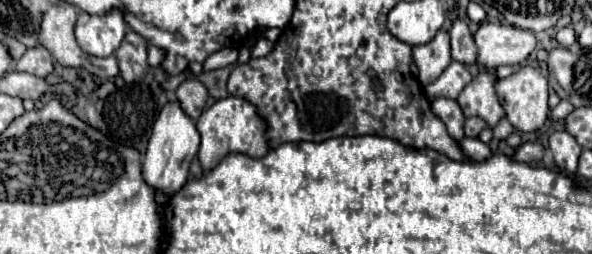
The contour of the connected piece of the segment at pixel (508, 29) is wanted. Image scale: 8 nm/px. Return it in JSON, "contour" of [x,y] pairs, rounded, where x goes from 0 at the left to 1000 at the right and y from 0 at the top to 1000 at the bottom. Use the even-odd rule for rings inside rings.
{"contour":[[[814,91],[801,130],[801,161],[807,185],[807,240],[821,272],[838,272],[845,256],[885,256],[909,169],[889,114],[834,91]]]}

